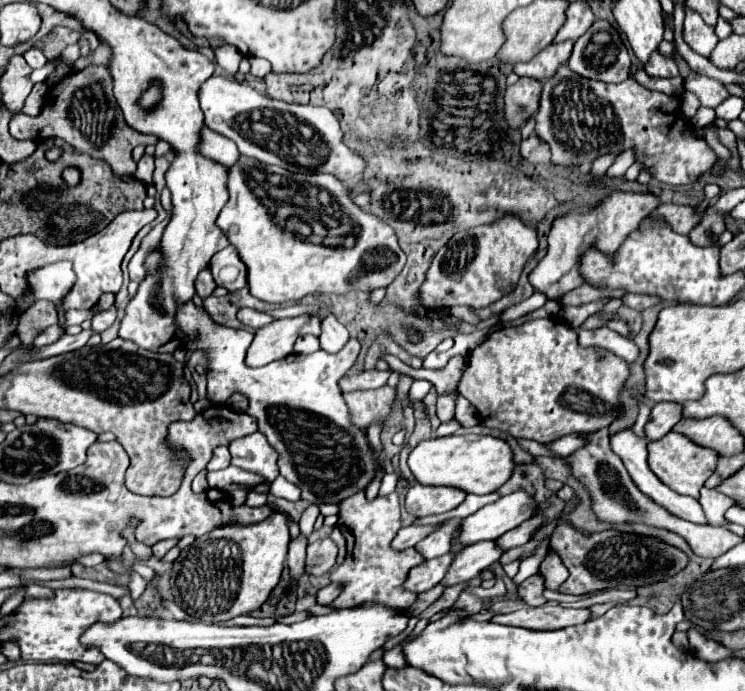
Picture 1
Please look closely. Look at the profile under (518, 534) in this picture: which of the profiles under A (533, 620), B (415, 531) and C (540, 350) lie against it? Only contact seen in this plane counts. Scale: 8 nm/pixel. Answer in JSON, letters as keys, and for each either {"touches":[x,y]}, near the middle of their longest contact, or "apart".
{"A":"apart","B":"apart","C":"apart"}

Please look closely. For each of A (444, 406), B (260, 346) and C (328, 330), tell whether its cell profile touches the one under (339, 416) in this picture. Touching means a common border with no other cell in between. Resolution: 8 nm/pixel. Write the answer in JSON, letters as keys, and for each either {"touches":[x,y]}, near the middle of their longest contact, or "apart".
{"A":"apart","B":{"touches":[267,363]},"C":{"touches":[335,353]}}

